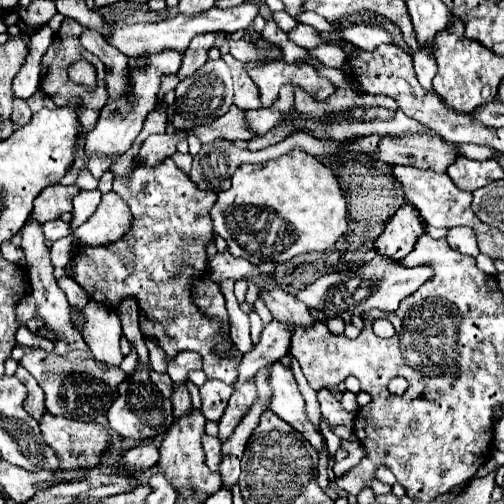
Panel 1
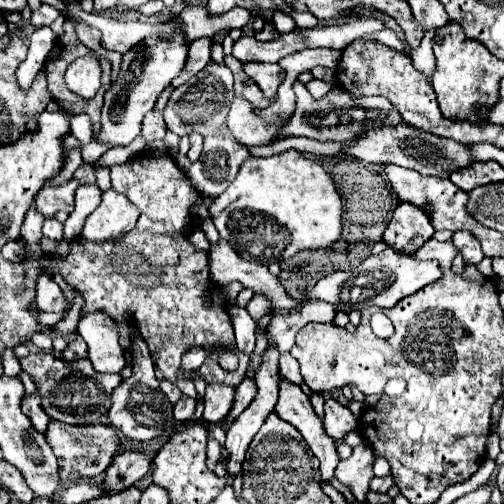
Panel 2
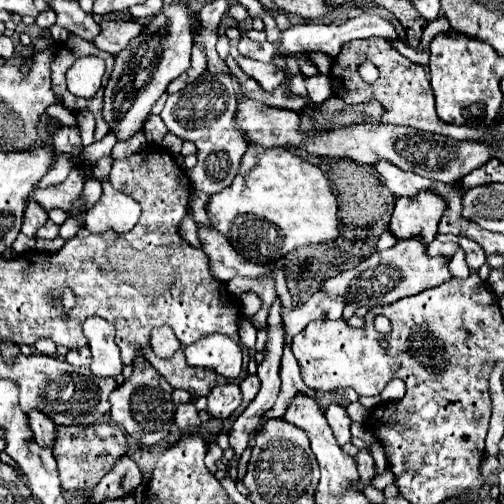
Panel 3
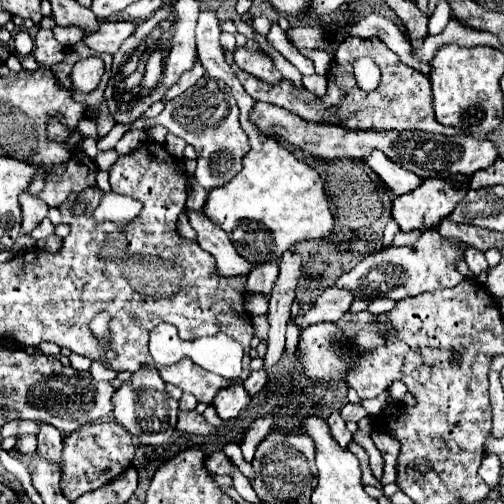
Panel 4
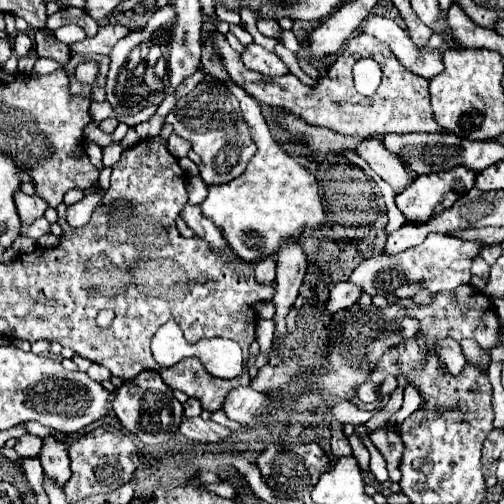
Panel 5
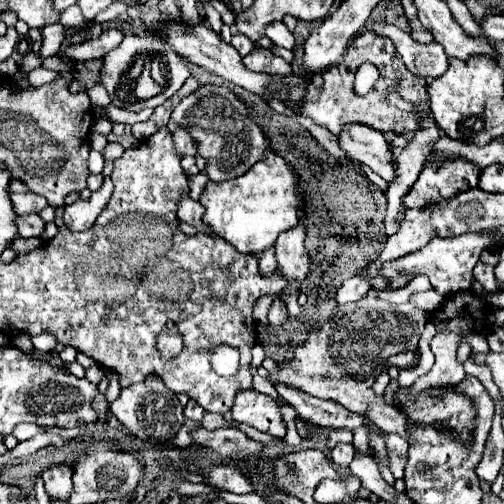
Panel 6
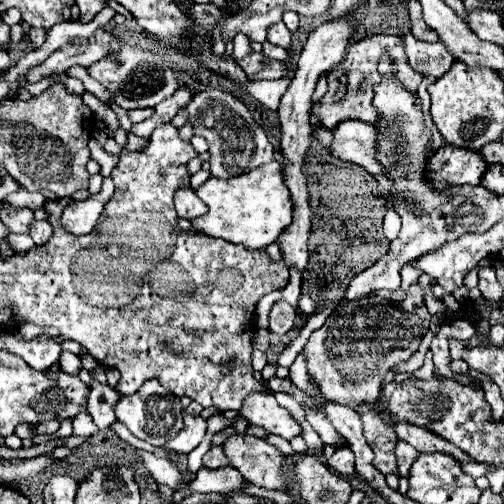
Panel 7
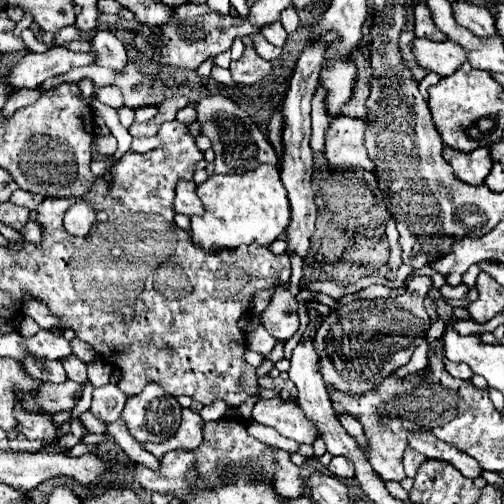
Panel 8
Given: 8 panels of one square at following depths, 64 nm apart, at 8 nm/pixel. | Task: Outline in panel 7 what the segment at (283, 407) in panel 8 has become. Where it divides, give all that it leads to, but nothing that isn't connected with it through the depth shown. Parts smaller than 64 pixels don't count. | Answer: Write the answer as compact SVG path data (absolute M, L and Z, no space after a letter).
M252 394L244 400L244 408L240 408L240 416L256 426L266 428L268 432L282 436L284 440L292 440L302 434L300 424L292 418L292 414L282 408L272 394Z

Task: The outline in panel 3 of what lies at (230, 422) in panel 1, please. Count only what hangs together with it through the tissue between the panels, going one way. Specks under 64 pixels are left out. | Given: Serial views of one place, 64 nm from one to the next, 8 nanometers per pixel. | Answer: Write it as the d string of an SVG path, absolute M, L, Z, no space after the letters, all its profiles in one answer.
M248 374L248 376L242 380L240 388L242 388L242 394L244 394L244 406L246 406L250 400L254 400L254 396L256 396L258 390L260 390L260 380L258 380L258 376L256 376L256 374Z

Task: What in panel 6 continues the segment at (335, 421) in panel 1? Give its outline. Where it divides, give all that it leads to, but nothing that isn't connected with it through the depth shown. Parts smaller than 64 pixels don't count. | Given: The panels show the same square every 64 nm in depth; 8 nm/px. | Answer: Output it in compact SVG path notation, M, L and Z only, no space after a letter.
M338 444L334 450L332 450L332 462L338 464L340 468L348 468L352 458L354 458L354 448L352 444Z

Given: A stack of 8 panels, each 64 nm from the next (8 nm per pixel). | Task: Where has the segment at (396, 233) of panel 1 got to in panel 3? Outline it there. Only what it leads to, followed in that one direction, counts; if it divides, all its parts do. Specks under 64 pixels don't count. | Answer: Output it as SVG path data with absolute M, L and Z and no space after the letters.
M420 190L414 198L396 198L390 230L398 240L422 236L424 242L432 242L444 210L446 200L432 190Z

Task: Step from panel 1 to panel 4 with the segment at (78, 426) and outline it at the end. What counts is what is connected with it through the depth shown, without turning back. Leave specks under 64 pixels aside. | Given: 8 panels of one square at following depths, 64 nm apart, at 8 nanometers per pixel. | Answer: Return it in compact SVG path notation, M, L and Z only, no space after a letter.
M94 424L68 434L64 438L62 456L64 456L64 472L60 488L64 496L70 502L74 502L78 496L98 490L100 486L106 486L122 472L132 468L136 460L136 446L132 442L132 436L120 424Z

